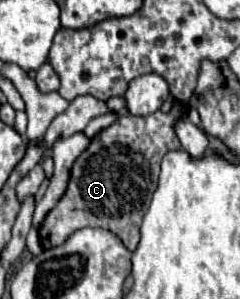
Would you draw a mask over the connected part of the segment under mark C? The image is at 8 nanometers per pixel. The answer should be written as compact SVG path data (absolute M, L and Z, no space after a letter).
M176 100L168 114L158 110L150 116L120 116L112 126L96 134L90 146L76 158L64 196L38 228L42 248L56 248L64 244L72 232L98 226L112 230L128 250L136 250L144 210L158 186L160 160L164 154L182 148L174 126L186 116L186 110L188 106Z

